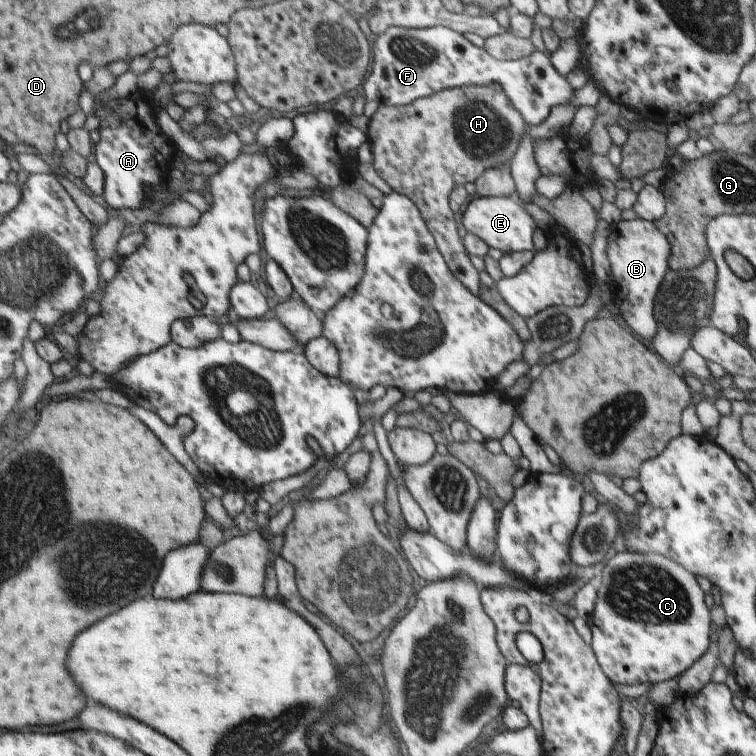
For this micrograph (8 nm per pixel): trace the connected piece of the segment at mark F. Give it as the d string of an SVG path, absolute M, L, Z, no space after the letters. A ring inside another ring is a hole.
M390 26L384 34L378 35L374 44L376 64L372 64L372 76L368 76L368 80L364 81L361 89L367 100L403 107L414 103L416 99L430 96L435 92L443 91L445 88L467 86L490 88L494 84L498 84L508 100L511 100L511 103L519 109L524 120L528 121L530 126L542 124L554 106L574 106L576 104L576 92L570 86L567 77L552 64L550 55L542 51L535 50L532 54L521 59L501 61L499 58L493 57L486 48L480 48L472 42L468 42L462 33L443 26L421 29Z

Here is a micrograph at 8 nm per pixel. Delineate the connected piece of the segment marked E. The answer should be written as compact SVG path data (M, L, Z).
M474 196L466 210L462 210L459 223L464 226L466 232L483 240L488 248L496 248L504 254L532 250L532 236L538 230L536 220L522 206L522 202L514 197Z

